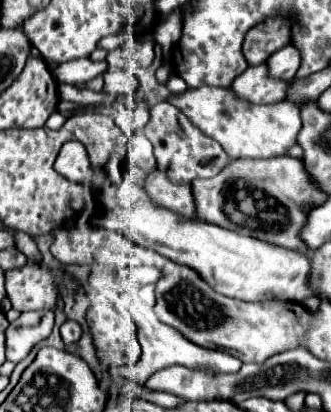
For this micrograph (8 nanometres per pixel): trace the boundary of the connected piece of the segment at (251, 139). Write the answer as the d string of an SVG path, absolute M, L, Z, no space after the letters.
M199 87L187 89L183 93L173 93L167 97L183 115L199 127L205 135L215 139L229 159L243 157L279 157L297 145L297 135L301 131L299 109L289 101L279 101L273 105L253 105L239 99L231 89L221 87Z

